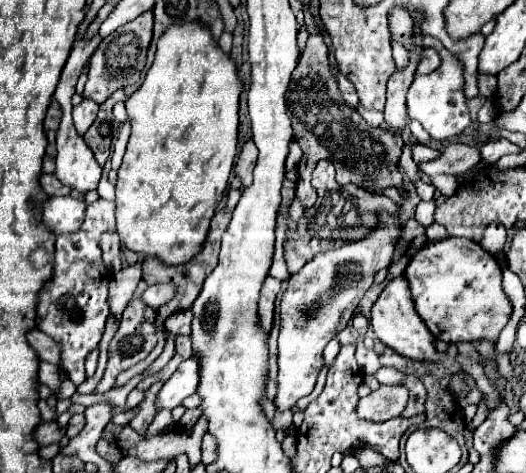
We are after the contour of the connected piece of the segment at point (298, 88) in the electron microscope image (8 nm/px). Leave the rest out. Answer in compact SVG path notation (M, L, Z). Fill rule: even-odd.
M309 36L307 46L297 62L287 90L287 114L293 124L295 142L303 150L303 158L297 166L297 198L303 210L315 204L315 190L311 188L311 172L321 158L327 158L337 168L337 182L357 184L373 194L383 194L385 188L401 188L403 176L397 168L397 160L403 150L401 134L389 128L371 128L357 110L349 108L339 94L337 80L329 74L327 46L321 36Z

